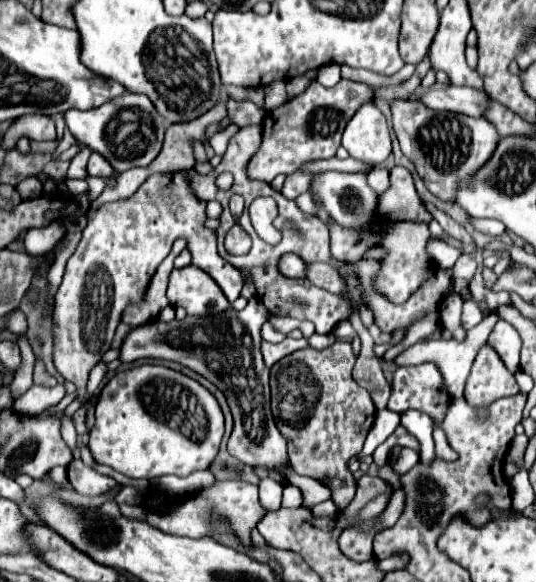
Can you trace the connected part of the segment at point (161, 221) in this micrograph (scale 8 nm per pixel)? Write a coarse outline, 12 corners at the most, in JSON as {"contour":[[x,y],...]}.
{"contour":[[185,172],[87,212],[51,328],[85,394],[173,240],[229,304],[243,278]]}

